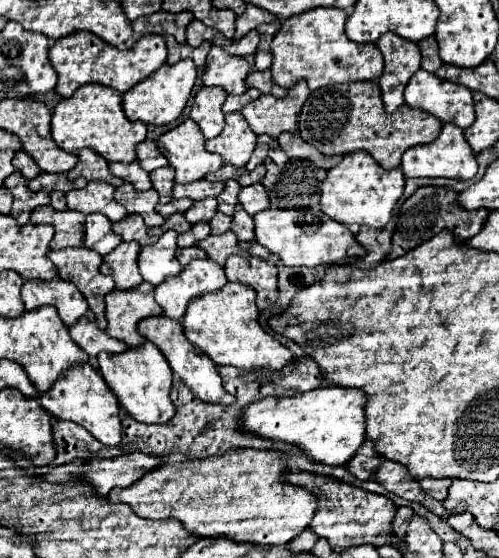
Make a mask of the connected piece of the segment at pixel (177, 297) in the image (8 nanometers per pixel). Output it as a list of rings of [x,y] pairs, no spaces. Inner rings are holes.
[[[194,260],[182,268],[176,278],[168,278],[156,286],[156,302],[162,306],[164,316],[182,322],[188,302],[198,292],[220,290],[226,284],[224,268],[212,260]]]

